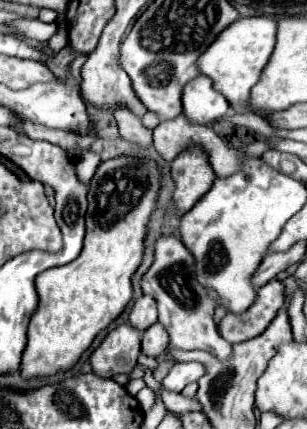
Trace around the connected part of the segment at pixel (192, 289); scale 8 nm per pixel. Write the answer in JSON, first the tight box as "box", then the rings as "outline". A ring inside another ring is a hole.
{"box":[140,234,232,360],"outline":[[[162,234],[154,242],[154,262],[140,278],[140,288],[146,296],[152,296],[156,300],[158,322],[170,334],[170,346],[184,350],[206,350],[212,356],[218,356],[218,360],[226,360],[226,356],[230,356],[232,344],[222,340],[212,322],[216,294],[196,282],[194,258],[174,234]]]}

